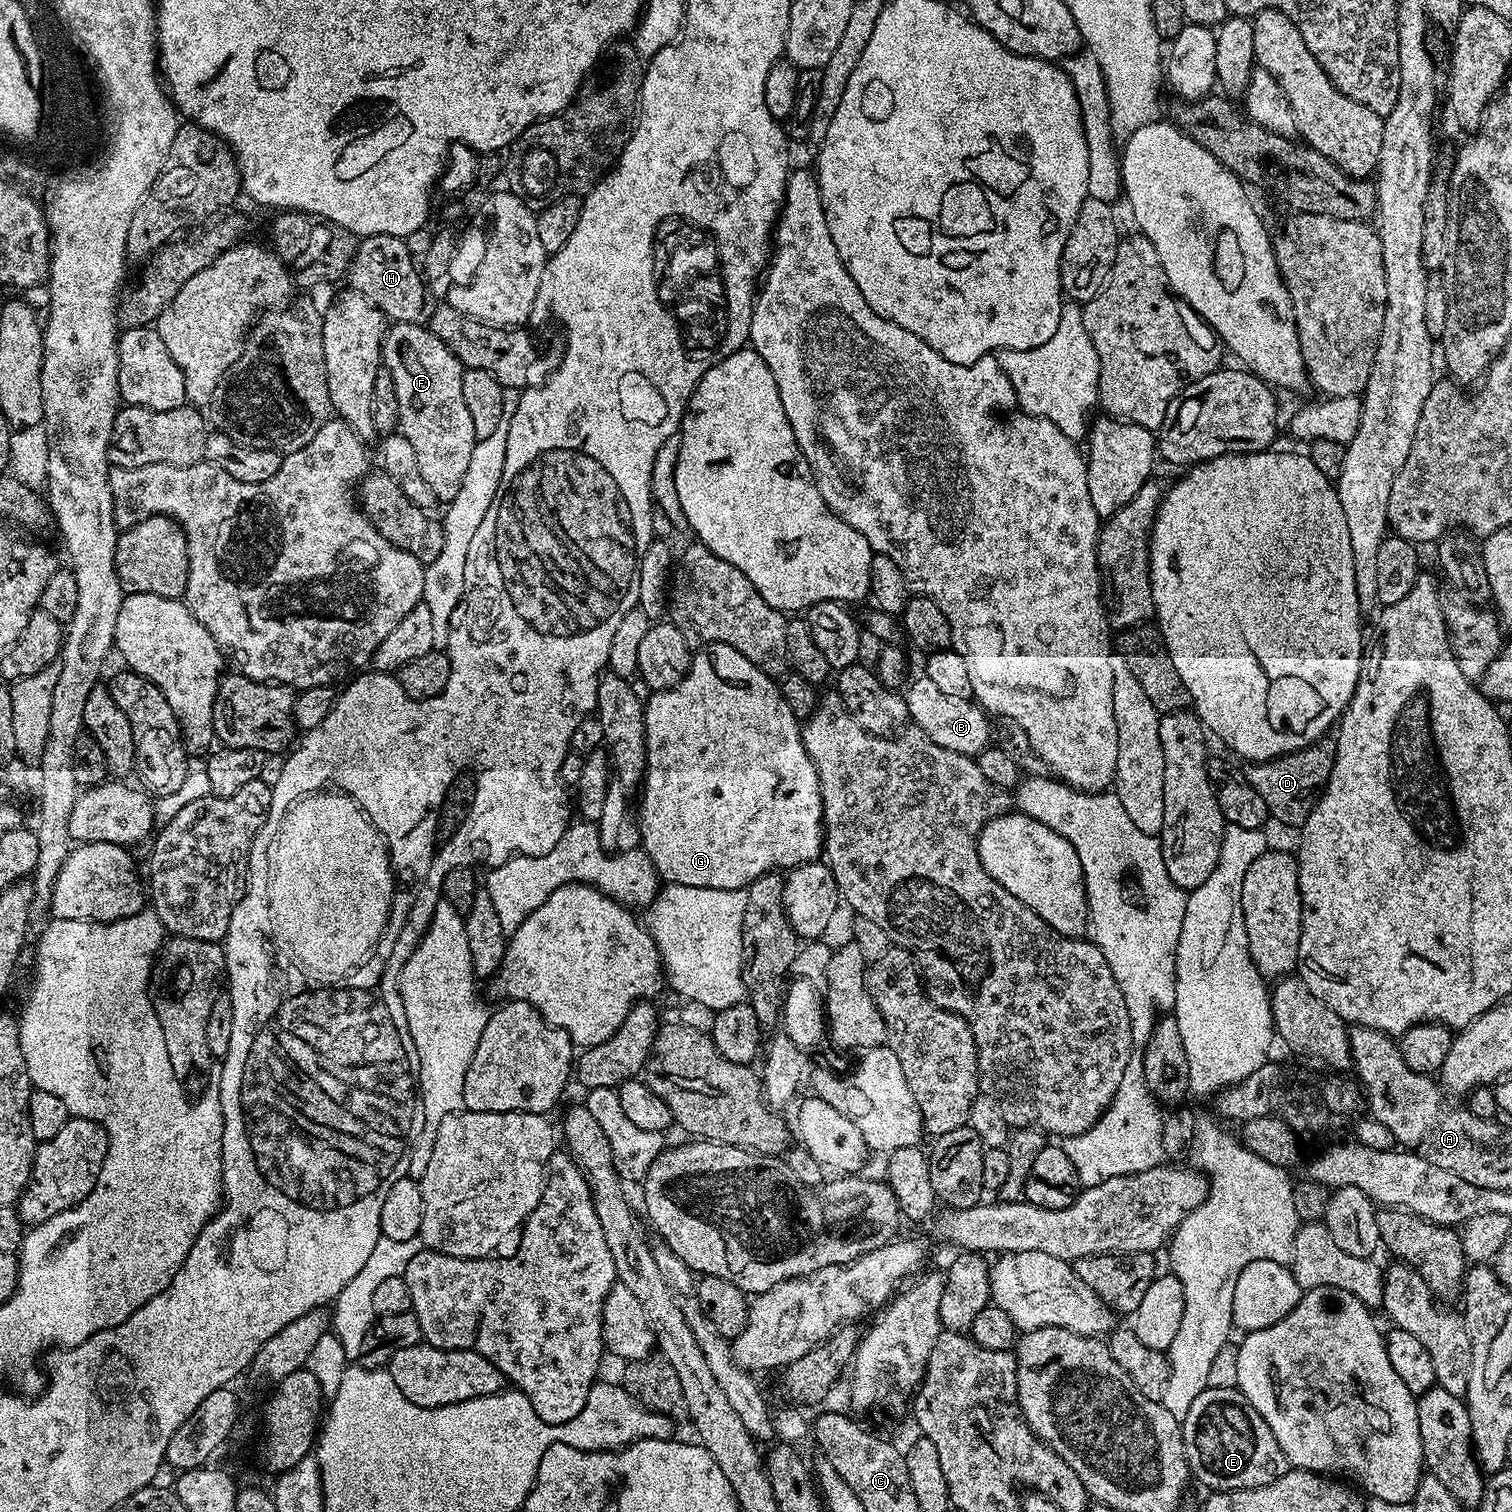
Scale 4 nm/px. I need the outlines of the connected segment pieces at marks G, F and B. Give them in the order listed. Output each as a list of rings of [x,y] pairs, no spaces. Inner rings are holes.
[[[706,644],[693,655],[688,673],[674,687],[665,688],[663,692],[652,692],[649,697],[644,706],[648,765],[642,777],[644,793],[640,796],[639,843],[650,862],[654,862],[656,872],[664,884],[702,886],[714,890],[747,889],[754,878],[762,874],[791,870],[799,864],[810,864],[821,859],[824,846],[824,811],[818,774],[814,770],[810,754],[806,754],[801,721],[796,719],[794,710],[786,706],[786,698],[782,698],[779,683],[773,677],[758,670],[758,666],[750,662],[750,658],[742,658],[742,654],[734,650],[734,646]]]
[[[396,322],[384,334],[382,364],[394,382],[394,394],[398,397],[399,435],[410,438],[410,446],[414,446],[418,458],[418,470],[430,485],[430,490],[434,490],[437,501],[450,502],[458,490],[462,490],[462,478],[466,478],[466,470],[470,467],[470,454],[474,454],[474,446],[478,443],[474,418],[470,418],[466,397],[462,394],[464,363],[424,324]]]
[[[924,674],[919,675],[919,678],[916,679],[912,685],[910,684],[911,683],[907,685],[907,688],[909,688],[907,691],[905,689],[903,695],[905,703],[907,704],[908,717],[915,727],[923,730],[932,741],[938,742],[938,746],[946,746],[946,750],[954,750],[958,754],[971,756],[973,758],[979,756],[985,748],[989,747],[991,740],[988,739],[992,736],[992,728],[989,725],[991,719],[984,709],[976,704],[975,701],[946,696],[932,680]]]

